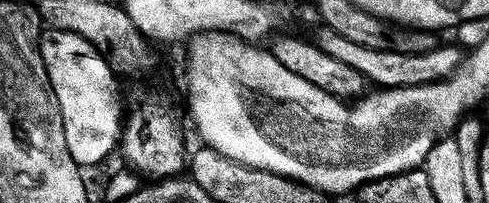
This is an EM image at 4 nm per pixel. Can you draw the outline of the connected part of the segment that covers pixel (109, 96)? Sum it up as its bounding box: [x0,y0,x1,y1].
[41,28,123,167]

